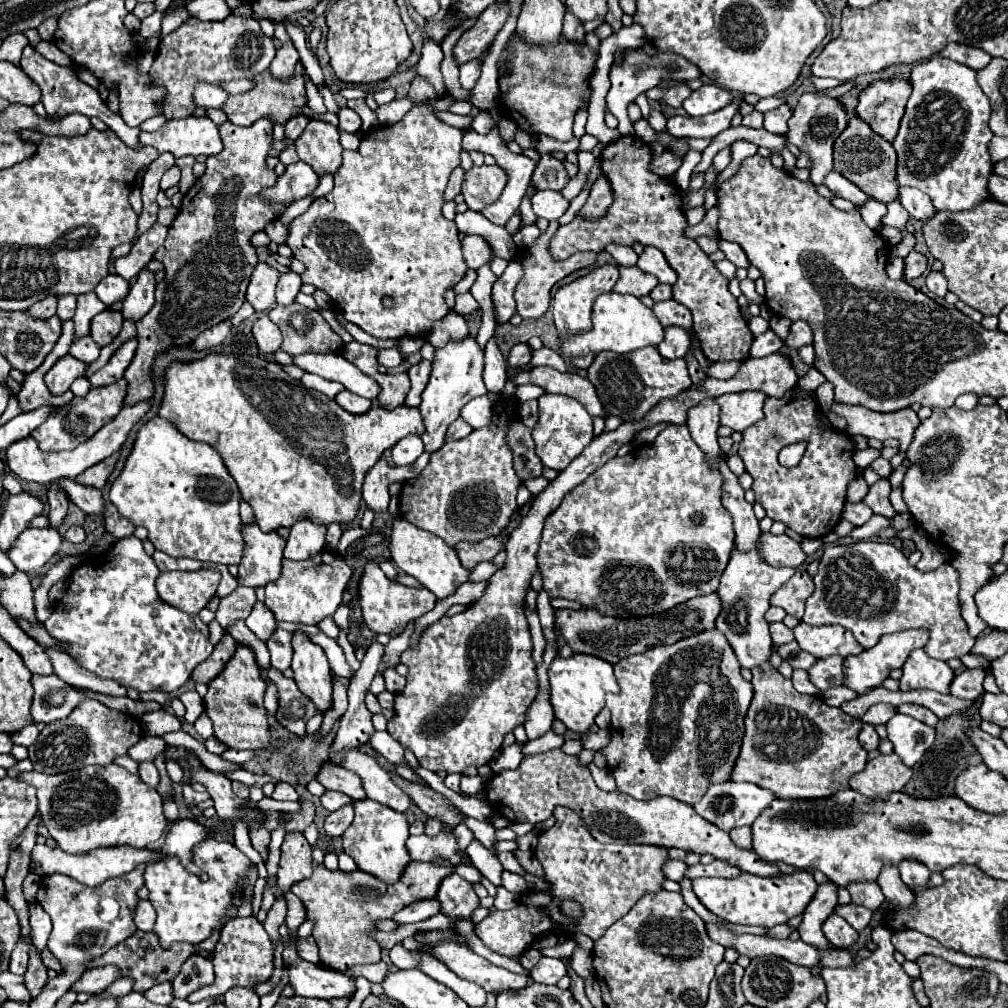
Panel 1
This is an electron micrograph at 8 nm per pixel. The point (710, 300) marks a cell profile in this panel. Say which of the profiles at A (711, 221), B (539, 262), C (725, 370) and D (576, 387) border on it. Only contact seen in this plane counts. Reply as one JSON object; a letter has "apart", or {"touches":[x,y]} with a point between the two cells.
{"A":{"touches":[687,235]},"B":{"touches":[568,256]},"C":{"touches":[728,361]},"D":"apart"}

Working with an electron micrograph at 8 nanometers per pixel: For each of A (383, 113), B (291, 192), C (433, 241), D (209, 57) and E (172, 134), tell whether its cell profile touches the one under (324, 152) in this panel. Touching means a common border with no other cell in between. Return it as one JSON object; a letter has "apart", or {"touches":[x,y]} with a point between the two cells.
{"A":"apart","B":{"touches":[310,166]},"C":{"touches":[341,162]},"D":"apart","E":"apart"}

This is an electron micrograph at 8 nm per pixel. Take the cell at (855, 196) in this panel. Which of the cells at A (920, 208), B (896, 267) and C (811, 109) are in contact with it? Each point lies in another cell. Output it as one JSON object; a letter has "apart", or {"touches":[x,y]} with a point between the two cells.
{"A":"apart","B":"apart","C":{"touches":[826,176]}}

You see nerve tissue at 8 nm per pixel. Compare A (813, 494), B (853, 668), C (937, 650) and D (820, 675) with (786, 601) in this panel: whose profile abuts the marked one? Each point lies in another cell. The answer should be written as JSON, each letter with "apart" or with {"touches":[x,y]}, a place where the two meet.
{"A":"apart","B":"apart","C":{"touches":[807,597]},"D":"apart"}

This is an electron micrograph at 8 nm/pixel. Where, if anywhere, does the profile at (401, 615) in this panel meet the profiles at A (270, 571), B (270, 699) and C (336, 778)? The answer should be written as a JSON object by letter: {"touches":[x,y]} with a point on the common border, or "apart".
{"A":"apart","B":"apart","C":"apart"}

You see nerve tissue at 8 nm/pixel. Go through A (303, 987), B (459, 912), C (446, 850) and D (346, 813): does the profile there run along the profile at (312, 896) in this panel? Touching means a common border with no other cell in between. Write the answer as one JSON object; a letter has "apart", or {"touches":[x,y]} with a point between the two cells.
{"A":{"touches":[330,968]},"B":{"touches":[441,881]},"C":{"touches":[422,861]},"D":"apart"}

